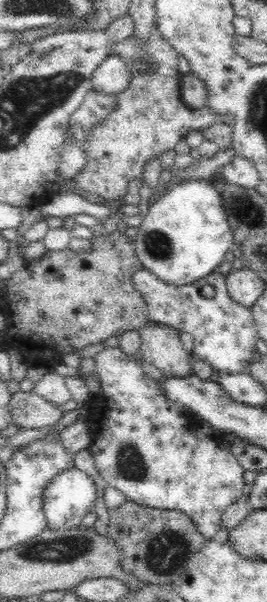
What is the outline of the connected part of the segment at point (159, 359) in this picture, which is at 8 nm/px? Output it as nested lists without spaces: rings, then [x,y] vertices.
[[[148,320],[137,329],[141,337],[141,357],[160,369],[164,376],[192,375],[190,354],[181,344],[179,330]]]

